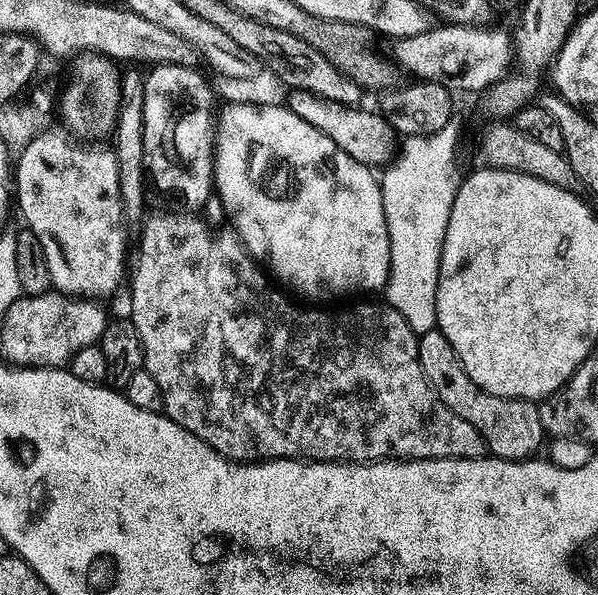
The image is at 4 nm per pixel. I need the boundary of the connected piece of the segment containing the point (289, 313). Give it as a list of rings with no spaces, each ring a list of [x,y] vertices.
[[[191,211],[152,212],[143,217],[140,228],[140,249],[136,252],[136,265],[131,265],[132,312],[130,319],[140,335],[144,347],[144,367],[158,384],[161,391],[163,415],[169,416],[178,426],[190,434],[202,438],[233,462],[260,462],[265,458],[299,458],[305,462],[375,462],[389,458],[405,460],[478,460],[485,455],[486,449],[482,434],[470,422],[458,418],[438,398],[420,365],[417,333],[406,326],[406,318],[398,314],[388,303],[356,304],[341,312],[303,312],[295,308],[283,291],[275,292],[268,285],[269,277],[265,269],[244,247],[235,231],[223,232],[220,226],[213,227],[208,220],[196,217]]]

